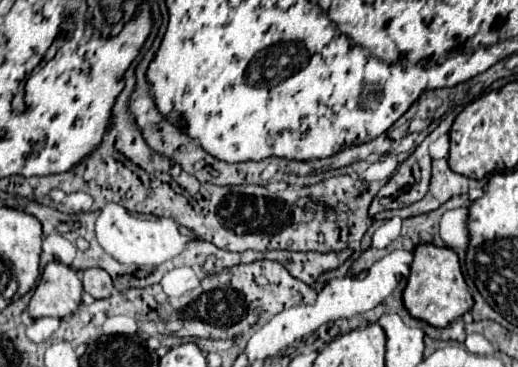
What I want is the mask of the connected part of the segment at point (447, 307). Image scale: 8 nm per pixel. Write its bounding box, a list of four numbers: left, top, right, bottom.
[404,243,474,327]

